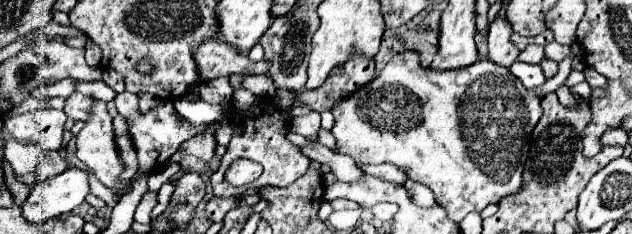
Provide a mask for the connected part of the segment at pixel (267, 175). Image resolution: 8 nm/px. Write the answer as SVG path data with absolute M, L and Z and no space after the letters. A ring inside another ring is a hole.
M261 99L257 101L255 105L251 107L231 107L231 111L235 115L239 115L241 119L237 121L235 125L235 131L233 131L233 137L231 137L231 145L227 147L225 155L221 157L221 167L217 173L211 175L211 185L213 185L213 193L217 197L233 197L233 195L241 195L241 193L247 193L249 187L263 187L263 185L273 185L273 187L287 187L291 185L295 179L299 179L301 175L307 173L309 165L311 165L311 159L307 155L303 155L303 151L293 145L285 135L287 135L287 129L289 129L289 119L283 111L275 109L271 105L269 99ZM237 157L247 157L251 161L259 161L263 165L263 173L261 177L257 177L253 183L249 185L243 185L243 187L233 187L229 183L223 181L223 175L227 171L227 167L231 165L231 161L235 161Z

